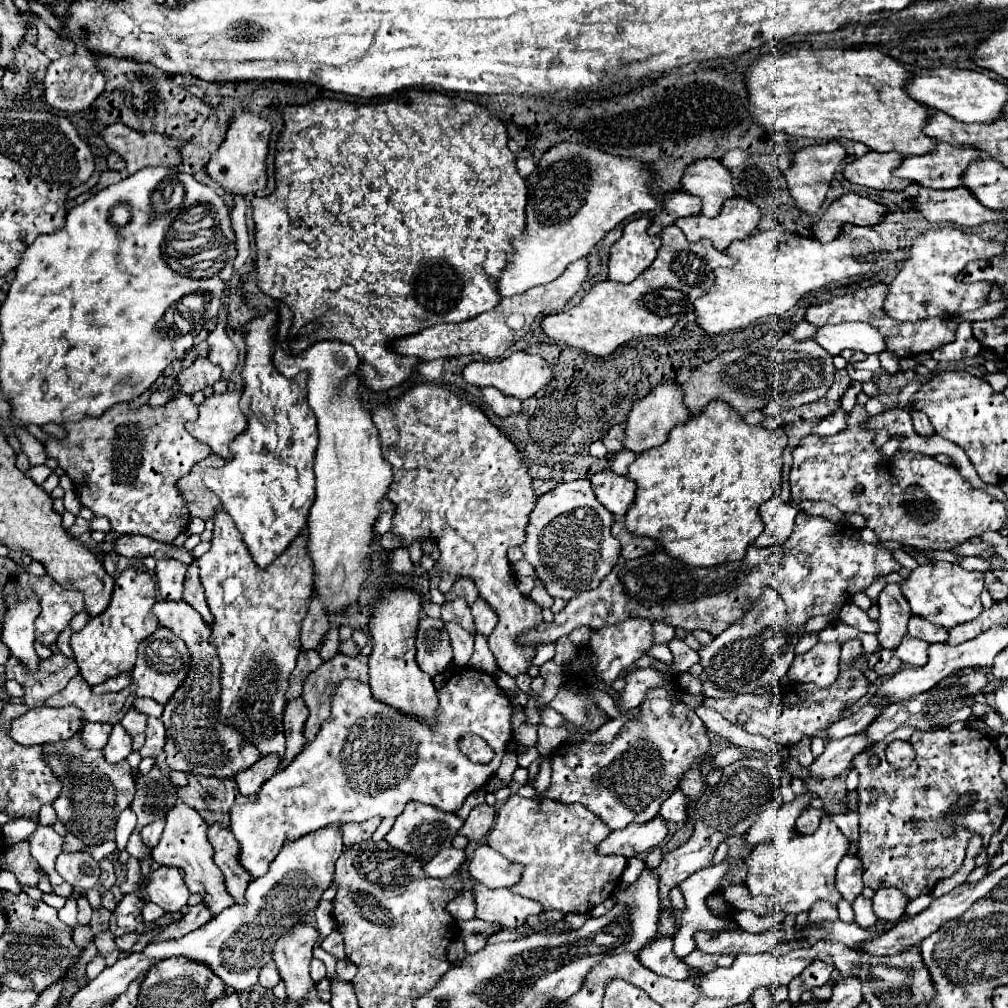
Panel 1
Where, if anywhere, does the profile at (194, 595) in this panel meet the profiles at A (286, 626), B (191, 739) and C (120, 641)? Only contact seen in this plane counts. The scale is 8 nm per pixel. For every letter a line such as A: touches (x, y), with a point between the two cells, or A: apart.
A: touches (205, 594)
B: touches (196, 612)
C: apart

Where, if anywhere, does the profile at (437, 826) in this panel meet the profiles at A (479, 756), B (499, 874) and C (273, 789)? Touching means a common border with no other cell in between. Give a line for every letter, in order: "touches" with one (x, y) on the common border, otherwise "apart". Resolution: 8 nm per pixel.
A: apart
B: apart
C: touches (426, 804)

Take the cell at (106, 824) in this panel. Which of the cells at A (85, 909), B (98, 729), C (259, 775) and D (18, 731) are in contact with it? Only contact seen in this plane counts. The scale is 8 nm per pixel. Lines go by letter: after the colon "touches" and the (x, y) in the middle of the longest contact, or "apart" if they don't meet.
A: apart
B: touches (86, 745)
C: apart
D: touches (61, 740)

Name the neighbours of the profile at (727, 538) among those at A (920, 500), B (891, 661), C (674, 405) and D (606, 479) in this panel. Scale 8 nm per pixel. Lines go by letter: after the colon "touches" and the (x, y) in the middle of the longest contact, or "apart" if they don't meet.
A: touches (789, 476)
B: apart
C: touches (666, 437)
D: touches (634, 493)

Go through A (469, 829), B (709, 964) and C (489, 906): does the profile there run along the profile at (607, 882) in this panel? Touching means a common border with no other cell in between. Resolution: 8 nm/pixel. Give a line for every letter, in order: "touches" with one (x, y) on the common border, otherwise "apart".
A: touches (492, 827)
B: apart
C: touches (528, 898)

